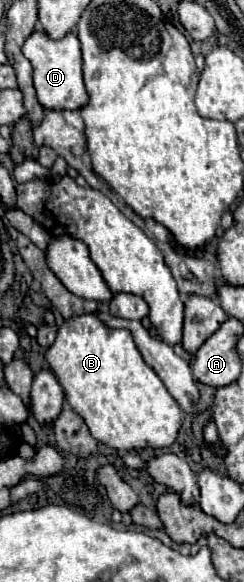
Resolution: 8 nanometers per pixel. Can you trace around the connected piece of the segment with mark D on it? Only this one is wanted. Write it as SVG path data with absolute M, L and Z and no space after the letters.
M35 31L23 45L23 55L33 65L33 83L37 99L45 109L51 111L73 111L81 109L87 103L87 91L81 75L81 47L77 35L69 33L59 41L45 37L45 33Z

